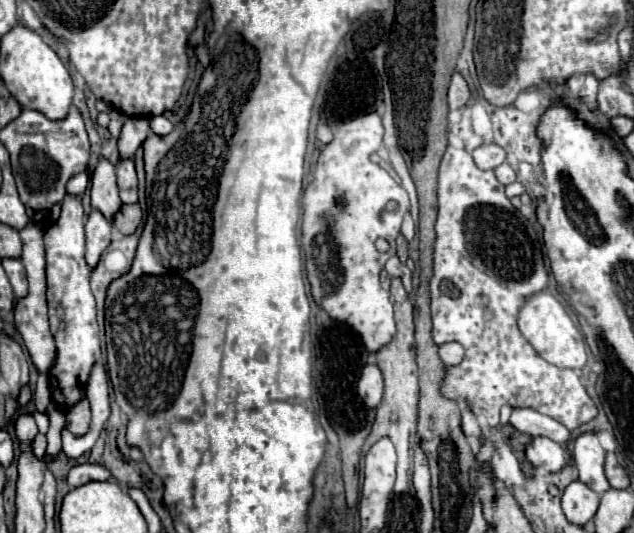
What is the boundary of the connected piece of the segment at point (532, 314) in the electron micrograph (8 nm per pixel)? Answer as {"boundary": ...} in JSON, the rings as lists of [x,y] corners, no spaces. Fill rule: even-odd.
{"boundary":[[[541,290],[537,294],[531,294],[525,304],[521,306],[519,318],[517,318],[519,330],[525,336],[525,340],[545,358],[549,364],[555,364],[559,368],[583,368],[587,362],[585,352],[585,338],[571,320],[571,316],[565,312],[563,304],[549,294],[547,290]]]}

